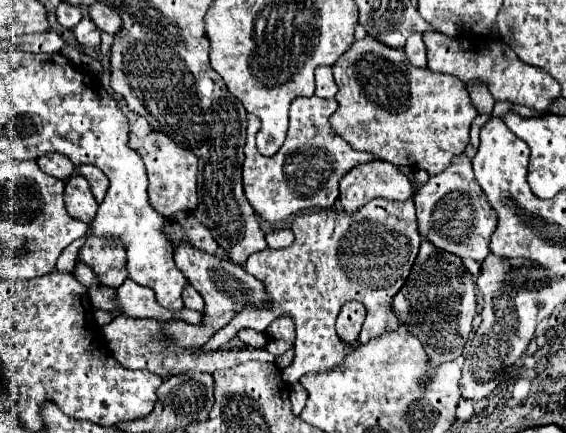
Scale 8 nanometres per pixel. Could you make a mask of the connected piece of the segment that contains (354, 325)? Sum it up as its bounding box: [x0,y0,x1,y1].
[336,301,366,343]

